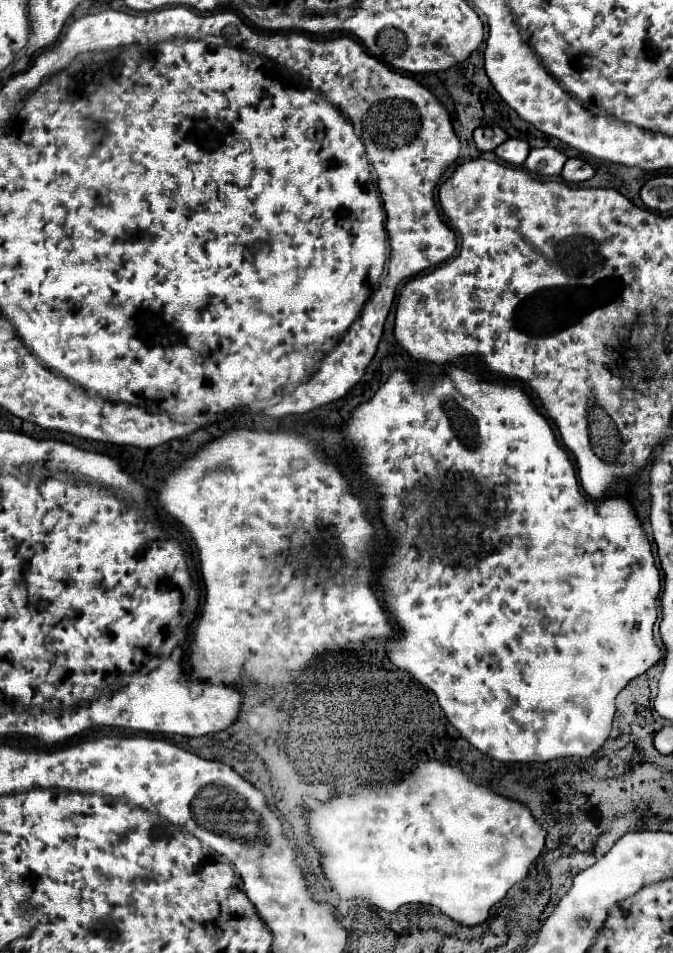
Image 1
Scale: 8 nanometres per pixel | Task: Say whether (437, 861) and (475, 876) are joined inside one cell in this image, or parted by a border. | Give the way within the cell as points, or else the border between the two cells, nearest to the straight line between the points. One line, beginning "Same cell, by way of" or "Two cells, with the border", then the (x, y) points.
Same cell, by way of (460, 859)

